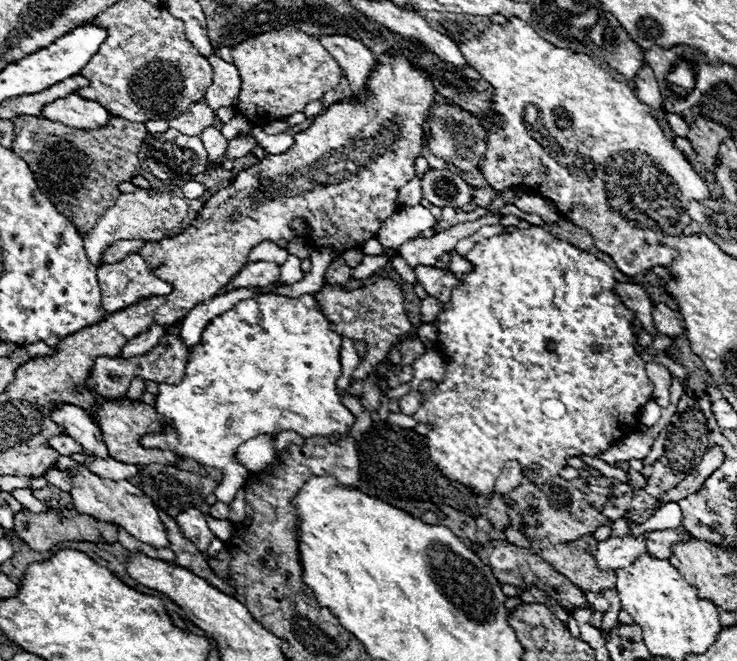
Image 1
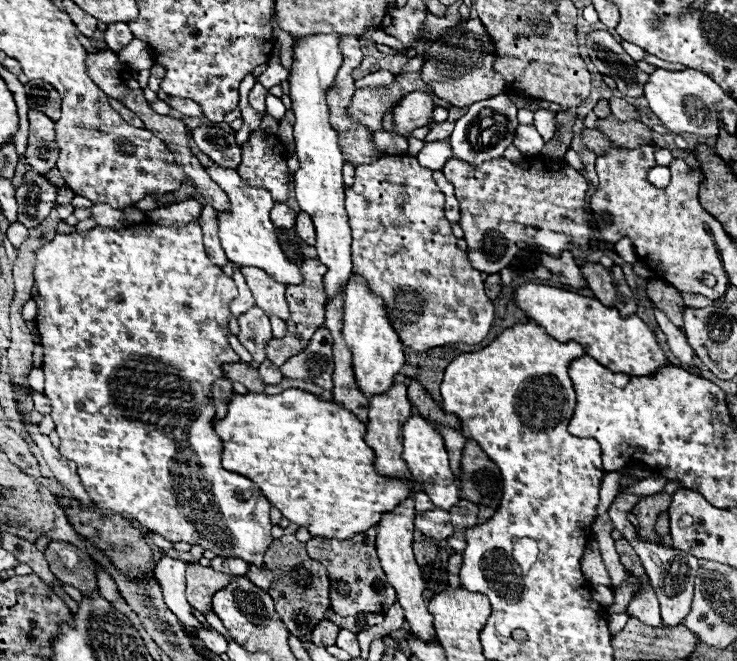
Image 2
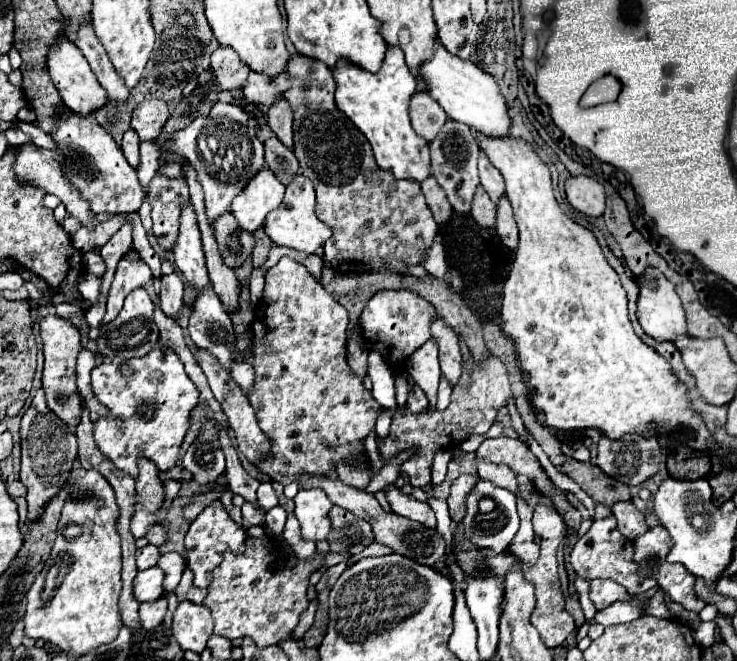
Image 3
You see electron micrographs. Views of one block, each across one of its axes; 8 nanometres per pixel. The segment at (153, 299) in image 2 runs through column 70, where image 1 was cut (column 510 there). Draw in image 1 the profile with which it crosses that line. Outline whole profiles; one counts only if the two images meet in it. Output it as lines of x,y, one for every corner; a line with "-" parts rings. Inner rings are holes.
532,226
528,230
514,230
510,234
506,232
506,234
482,240
464,258
468,262
472,262
474,270
468,274
458,274
458,278
462,280
462,286
456,286
452,290
452,298
444,306
444,312
436,316
436,328
438,328
436,344
446,362
444,380
438,384
430,382
430,380
422,382
420,392
424,394
424,400
422,400
422,406
418,408
418,412
412,414
412,418
418,424
432,426
432,432
428,432
424,436
428,456
430,456
432,464
436,464
440,474
446,476
450,482
466,486
476,496
480,496
480,494
490,496
494,482
500,476
504,464
508,460
516,460
522,470
528,468
530,464
538,464
540,474
532,474
528,480
534,482
536,488
540,490
542,484
546,484
552,476
558,476
558,470
568,466
568,458
582,456
582,454
598,458
598,454
606,452
614,442
618,442
620,438
634,432
632,428
638,428
638,412
646,402
652,400
654,386
650,384
650,380
646,376
644,358
636,352
636,336
632,332
634,314
616,296
616,292
614,292
616,280
614,280
612,268
606,262
602,262
600,258
596,258
590,252
584,252
584,250
568,244
566,240
556,238
554,234
550,234
538,226

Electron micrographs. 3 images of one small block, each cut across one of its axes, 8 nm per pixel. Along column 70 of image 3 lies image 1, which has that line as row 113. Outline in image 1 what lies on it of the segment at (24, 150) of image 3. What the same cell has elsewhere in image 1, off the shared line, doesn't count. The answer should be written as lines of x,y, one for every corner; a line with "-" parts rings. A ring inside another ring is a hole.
200,102
190,106
188,112
184,112
182,116
170,120
170,128
178,132
186,132
188,136
200,136
206,126
214,126
214,118
216,118
214,110
204,102

